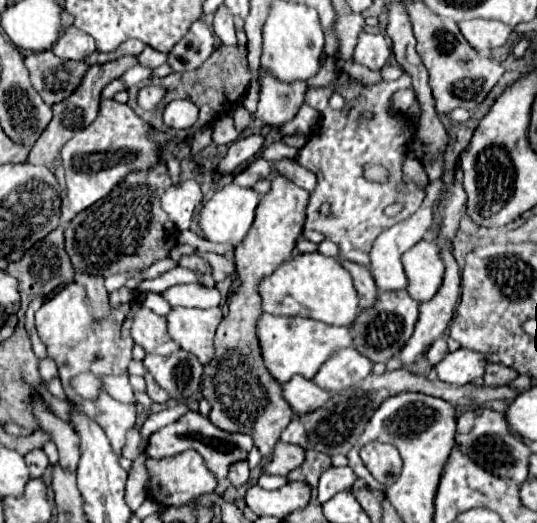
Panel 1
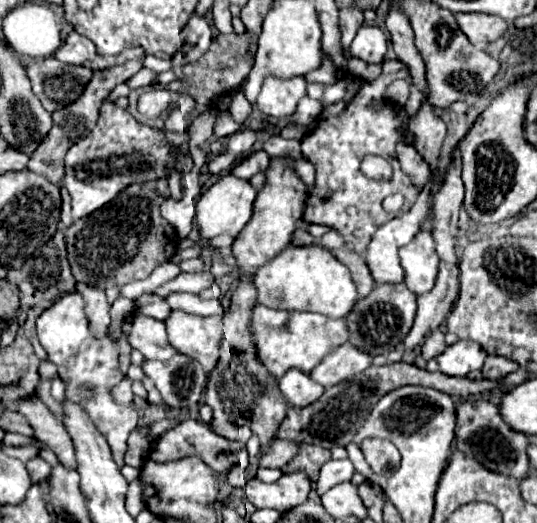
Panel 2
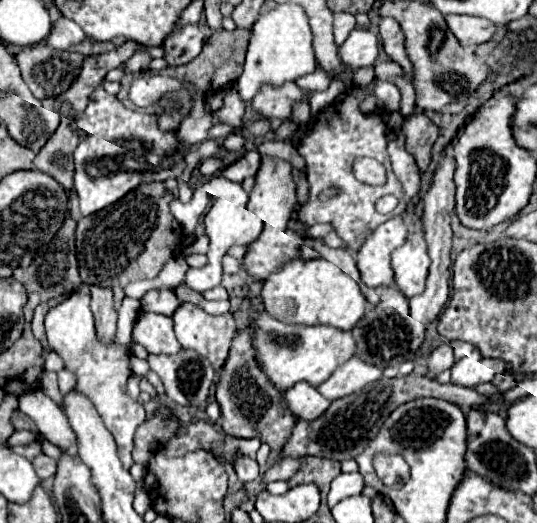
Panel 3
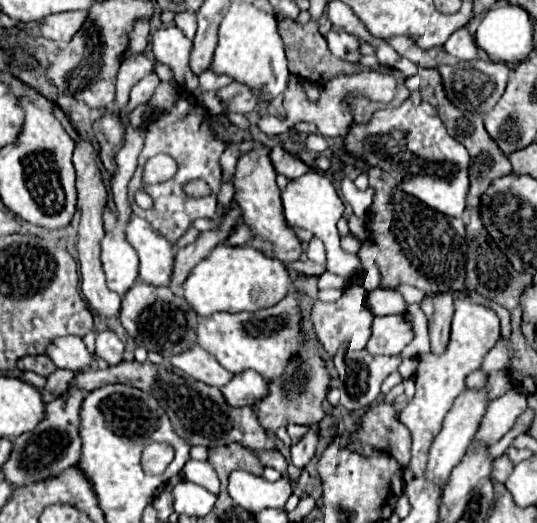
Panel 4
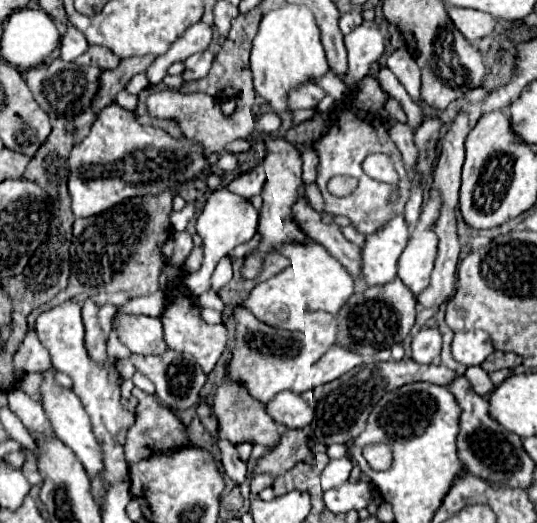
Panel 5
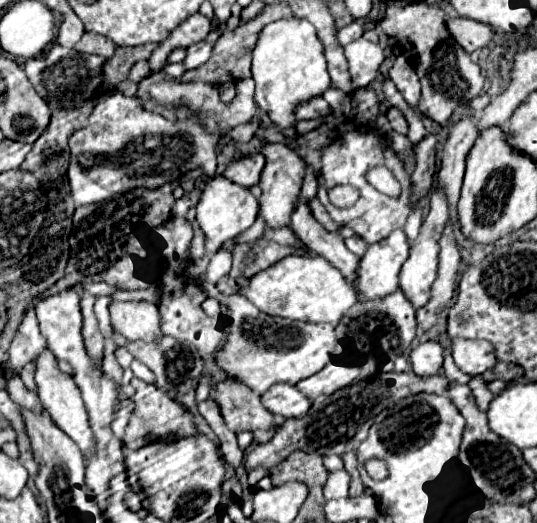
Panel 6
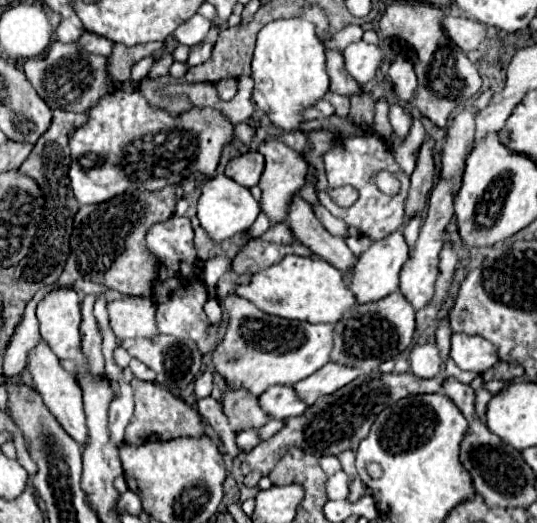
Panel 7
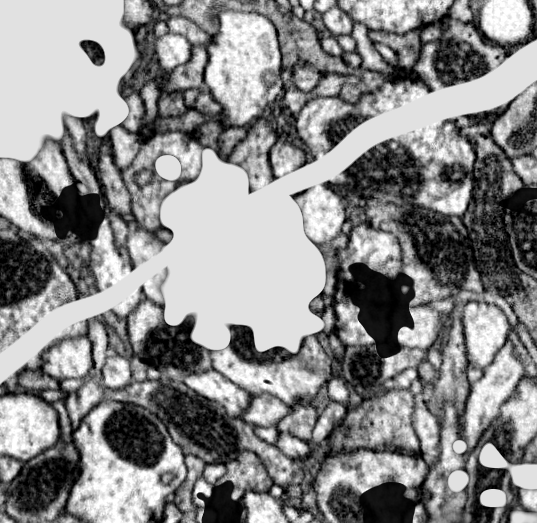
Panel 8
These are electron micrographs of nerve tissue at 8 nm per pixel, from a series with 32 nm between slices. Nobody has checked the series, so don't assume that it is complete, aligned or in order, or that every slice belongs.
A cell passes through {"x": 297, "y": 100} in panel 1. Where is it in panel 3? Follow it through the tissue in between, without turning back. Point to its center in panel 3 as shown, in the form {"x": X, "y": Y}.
{"x": 274, "y": 102}

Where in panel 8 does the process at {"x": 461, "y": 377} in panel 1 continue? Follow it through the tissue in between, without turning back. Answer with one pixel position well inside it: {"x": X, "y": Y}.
{"x": 73, "y": 360}

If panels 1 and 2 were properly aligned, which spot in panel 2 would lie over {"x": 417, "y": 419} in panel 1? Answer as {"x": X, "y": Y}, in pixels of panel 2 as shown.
{"x": 416, "y": 412}

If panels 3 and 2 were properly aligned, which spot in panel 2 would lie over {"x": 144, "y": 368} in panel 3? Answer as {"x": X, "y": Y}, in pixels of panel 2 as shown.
{"x": 136, "y": 370}

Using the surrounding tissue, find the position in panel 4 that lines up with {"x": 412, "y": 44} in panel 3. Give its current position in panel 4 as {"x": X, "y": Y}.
{"x": 117, "y": 41}

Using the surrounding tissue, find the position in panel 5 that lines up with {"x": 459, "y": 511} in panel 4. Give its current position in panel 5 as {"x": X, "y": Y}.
{"x": 76, "y": 514}

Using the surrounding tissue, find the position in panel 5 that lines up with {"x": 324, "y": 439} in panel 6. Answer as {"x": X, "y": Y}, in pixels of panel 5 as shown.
{"x": 323, "y": 428}

